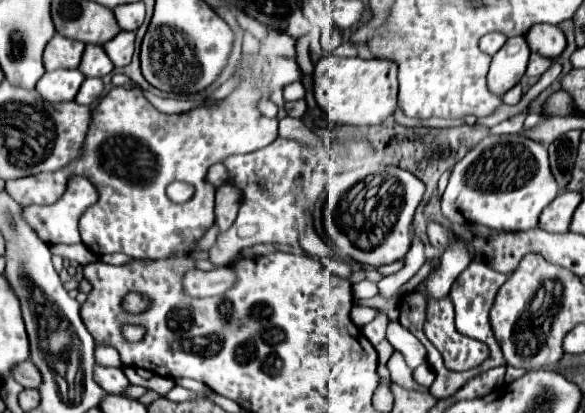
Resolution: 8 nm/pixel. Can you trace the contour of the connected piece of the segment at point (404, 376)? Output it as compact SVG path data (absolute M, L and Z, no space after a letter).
M395 350L395 352L391 354L387 366L389 366L389 370L391 370L391 378L393 378L395 384L399 384L399 386L403 386L403 388L415 388L415 390L423 390L423 392L425 392L425 388L421 388L421 386L417 386L417 384L413 382L413 378L411 378L411 368L405 364L401 352Z

